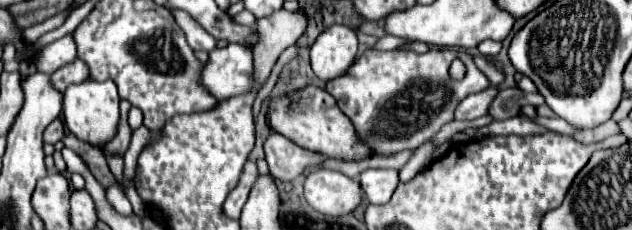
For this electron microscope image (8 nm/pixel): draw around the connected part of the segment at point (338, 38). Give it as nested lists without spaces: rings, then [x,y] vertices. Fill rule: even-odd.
[[[330,25],[318,35],[310,49],[312,71],[324,81],[332,81],[344,75],[346,69],[354,63],[356,51],[356,31],[348,25]]]

